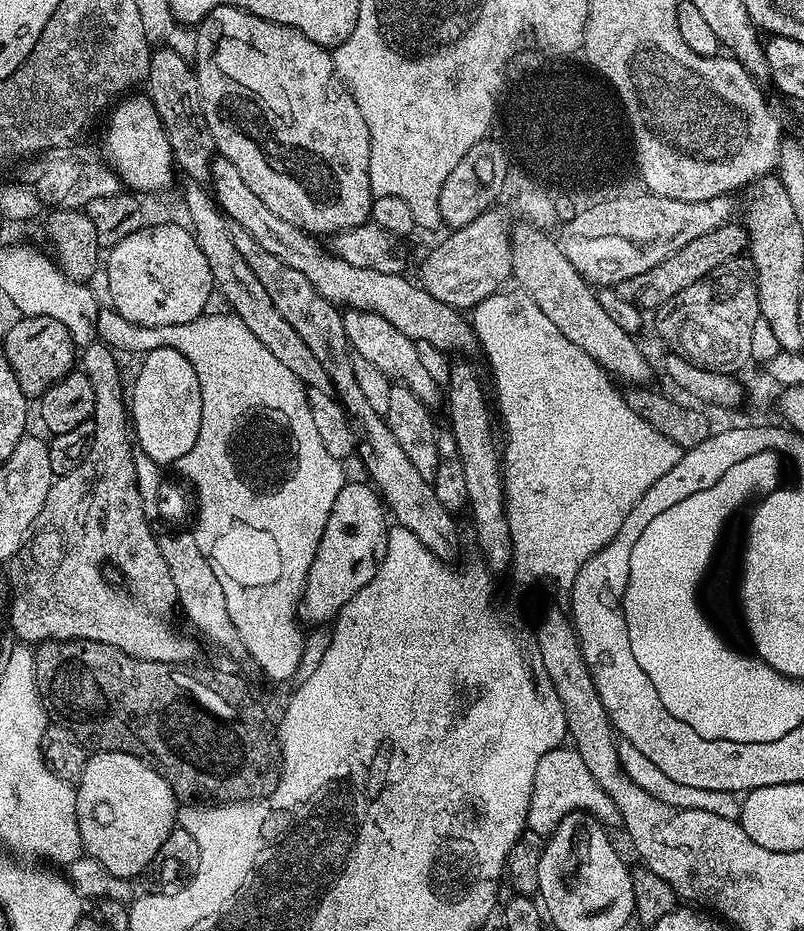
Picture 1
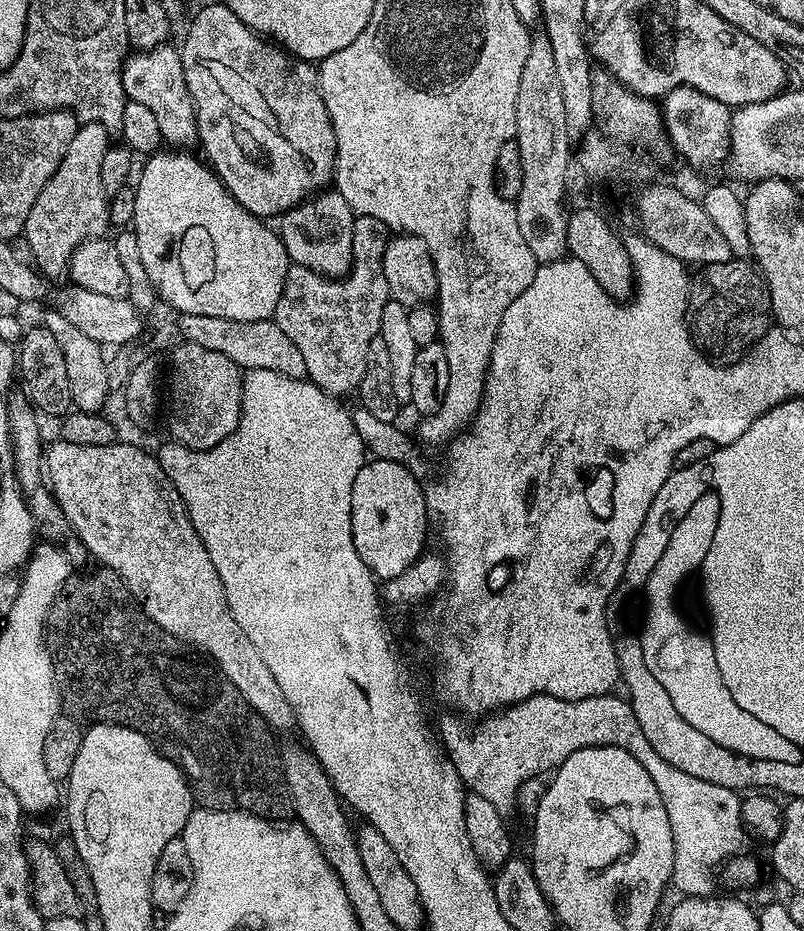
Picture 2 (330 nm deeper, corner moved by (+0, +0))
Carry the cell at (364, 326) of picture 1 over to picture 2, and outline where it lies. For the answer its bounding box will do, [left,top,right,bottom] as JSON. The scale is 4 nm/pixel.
[278,190,356,278]

